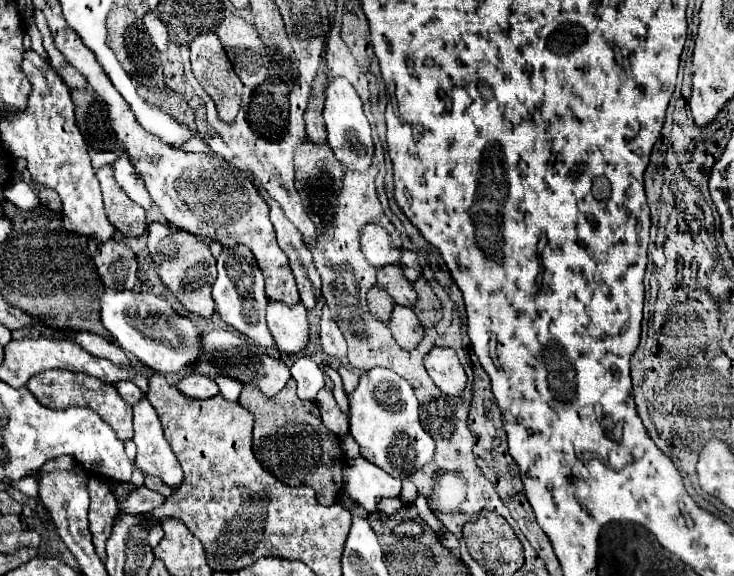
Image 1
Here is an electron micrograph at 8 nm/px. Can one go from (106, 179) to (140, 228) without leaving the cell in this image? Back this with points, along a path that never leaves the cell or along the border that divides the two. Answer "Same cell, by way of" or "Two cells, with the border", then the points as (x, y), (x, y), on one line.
Same cell, by way of (125, 204)

